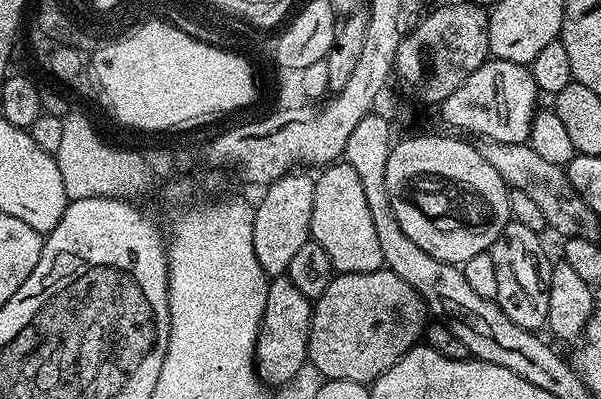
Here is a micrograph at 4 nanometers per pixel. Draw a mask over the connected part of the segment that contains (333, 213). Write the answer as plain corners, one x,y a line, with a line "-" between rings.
332,163
320,173
323,174
315,177
310,240
325,247
336,274
384,268
381,246
377,243
379,236
373,227
360,176
346,163

